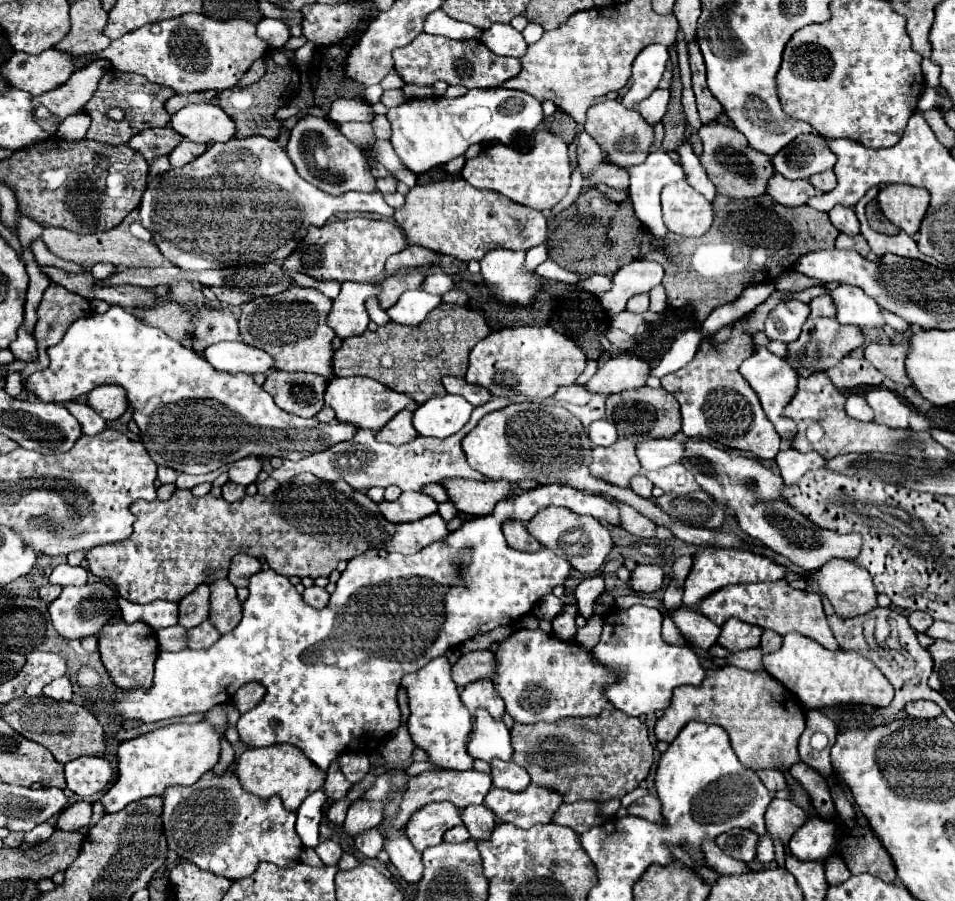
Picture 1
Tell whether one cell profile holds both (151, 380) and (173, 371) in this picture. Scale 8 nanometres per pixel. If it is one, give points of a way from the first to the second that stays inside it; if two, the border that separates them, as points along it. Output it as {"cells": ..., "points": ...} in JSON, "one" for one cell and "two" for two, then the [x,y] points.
{"cells":"one","points":[[159,373]]}

